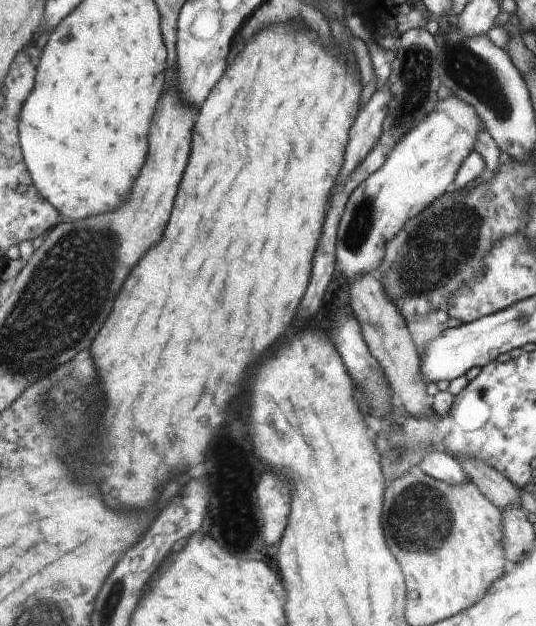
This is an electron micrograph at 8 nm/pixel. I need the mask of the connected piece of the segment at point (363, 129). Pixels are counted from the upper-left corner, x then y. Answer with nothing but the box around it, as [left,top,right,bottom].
[338,82,390,183]

